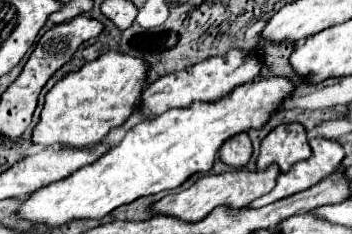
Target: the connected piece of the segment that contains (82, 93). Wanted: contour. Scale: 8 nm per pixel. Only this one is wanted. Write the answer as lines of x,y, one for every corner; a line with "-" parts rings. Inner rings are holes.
106,53
86,63
82,69
64,75
48,93
38,125
32,133
32,143
44,147
60,145
84,149
96,145
110,129
122,125
138,105
142,91
140,79
146,77
146,63
124,53

